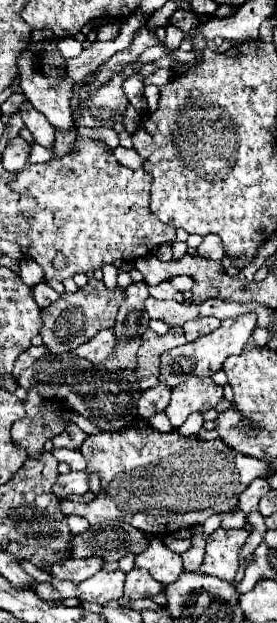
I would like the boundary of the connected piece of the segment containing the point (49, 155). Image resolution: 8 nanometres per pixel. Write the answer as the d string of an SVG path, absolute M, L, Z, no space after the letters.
M37 143L31 145L31 163L47 163L53 159L53 149L49 147L41 147Z

